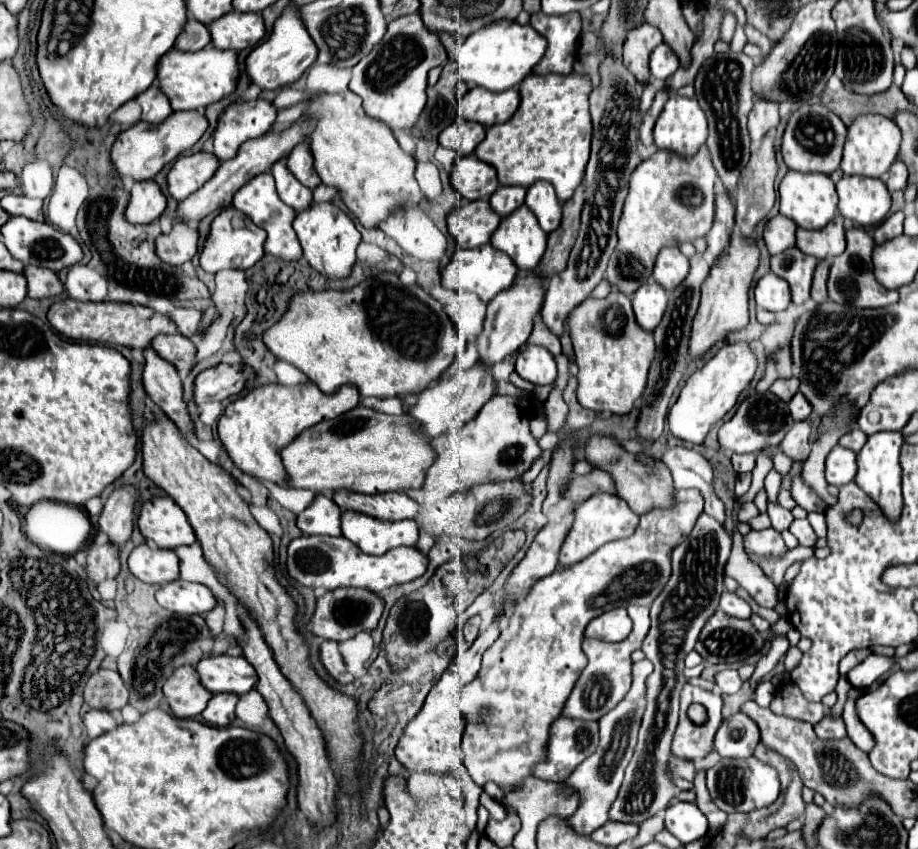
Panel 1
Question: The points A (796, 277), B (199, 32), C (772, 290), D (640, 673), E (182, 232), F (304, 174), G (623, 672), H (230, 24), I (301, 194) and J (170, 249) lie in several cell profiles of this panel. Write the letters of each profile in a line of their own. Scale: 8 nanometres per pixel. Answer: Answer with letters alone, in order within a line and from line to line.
A
B
C
D
E J
F
G
H
I

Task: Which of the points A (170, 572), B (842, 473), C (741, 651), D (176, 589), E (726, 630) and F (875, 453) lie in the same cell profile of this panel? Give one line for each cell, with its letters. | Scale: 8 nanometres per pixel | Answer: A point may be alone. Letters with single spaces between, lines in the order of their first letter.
A
B
C E
D
F

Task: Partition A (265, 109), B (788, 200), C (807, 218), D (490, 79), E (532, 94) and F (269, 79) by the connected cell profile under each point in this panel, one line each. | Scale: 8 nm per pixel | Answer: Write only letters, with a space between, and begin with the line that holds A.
A
B C
D
E
F

